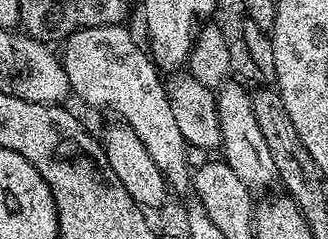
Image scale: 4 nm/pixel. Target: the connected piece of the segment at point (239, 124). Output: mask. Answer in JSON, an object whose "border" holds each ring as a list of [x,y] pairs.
{"border":[[[227,82],[217,89],[218,117],[220,118],[220,134],[222,135],[221,155],[226,165],[236,173],[236,178],[244,182],[251,193],[258,194],[261,188],[278,180],[276,162],[272,162],[272,154],[268,151],[268,142],[264,138],[264,130],[256,122],[254,101],[251,93],[245,92],[235,82]]]}

